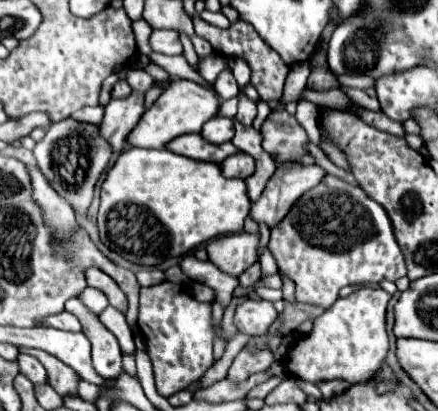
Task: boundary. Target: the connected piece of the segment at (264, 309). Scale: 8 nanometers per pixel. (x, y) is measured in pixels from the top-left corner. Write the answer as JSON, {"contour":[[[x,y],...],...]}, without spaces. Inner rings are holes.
{"contour":[[[247,300],[238,305],[234,313],[234,325],[239,333],[259,336],[275,321],[277,311],[268,300]]]}

